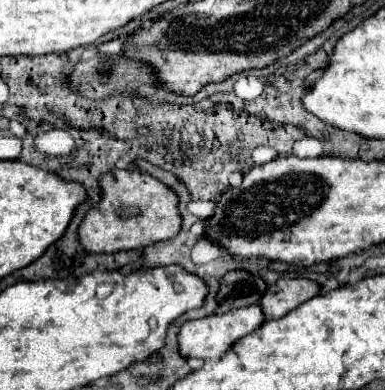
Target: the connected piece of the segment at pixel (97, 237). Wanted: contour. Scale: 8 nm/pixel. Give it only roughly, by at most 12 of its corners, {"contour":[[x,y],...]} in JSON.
{"contour":[[139,171],[101,177],[79,241],[143,249],[181,231],[177,193]]}

